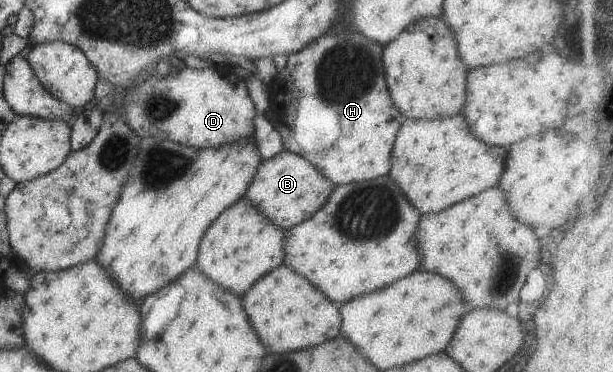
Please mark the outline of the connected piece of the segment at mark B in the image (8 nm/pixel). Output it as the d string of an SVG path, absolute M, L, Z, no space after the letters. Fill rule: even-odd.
M283 148L269 159L261 159L244 198L285 231L312 216L326 203L334 187L335 184L323 177L310 161Z

